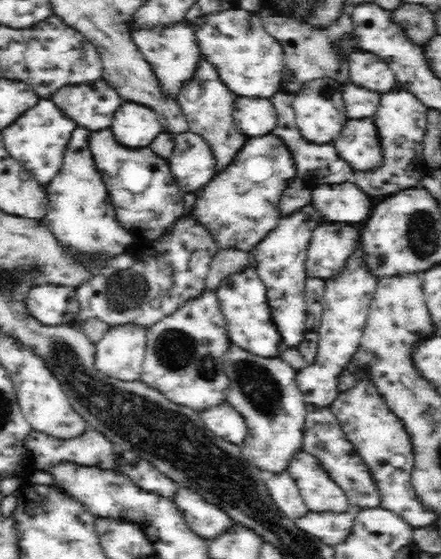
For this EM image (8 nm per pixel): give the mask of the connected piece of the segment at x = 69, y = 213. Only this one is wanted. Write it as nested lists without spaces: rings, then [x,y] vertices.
[[[87,128],[75,130],[71,144],[67,146],[63,168],[47,186],[49,204],[43,220],[63,245],[77,250],[79,254],[86,254],[86,258],[91,258],[91,254],[113,258],[135,247],[138,242],[129,230],[117,222],[115,205],[111,204],[106,182],[102,180],[103,174],[97,170],[91,154],[91,134],[93,132]]]

